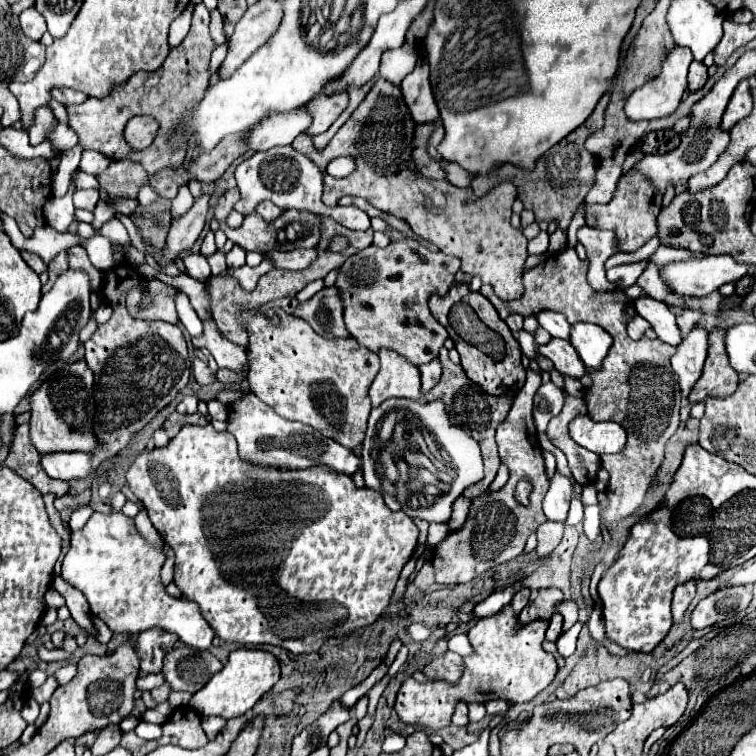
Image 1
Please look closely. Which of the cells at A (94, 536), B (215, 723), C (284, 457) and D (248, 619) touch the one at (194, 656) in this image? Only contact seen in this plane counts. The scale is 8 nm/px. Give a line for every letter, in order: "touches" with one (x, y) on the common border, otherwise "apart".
A: touches (194, 648)
B: apart
C: apart
D: apart

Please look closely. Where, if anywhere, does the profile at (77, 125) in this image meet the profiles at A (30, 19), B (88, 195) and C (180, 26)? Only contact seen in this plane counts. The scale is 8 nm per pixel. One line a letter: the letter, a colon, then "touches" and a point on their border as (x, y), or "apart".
A: apart
B: apart
C: touches (188, 31)

